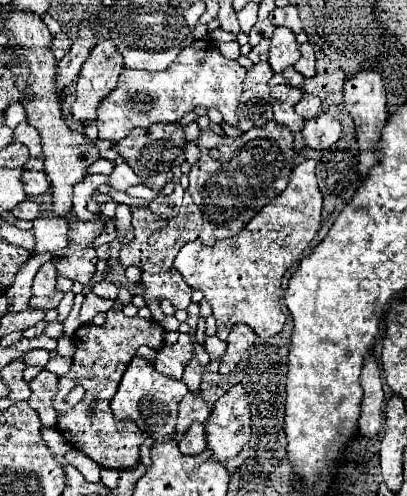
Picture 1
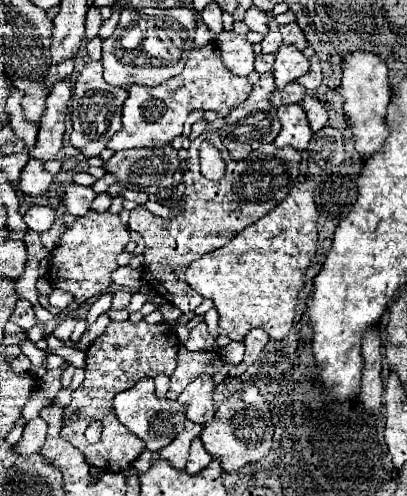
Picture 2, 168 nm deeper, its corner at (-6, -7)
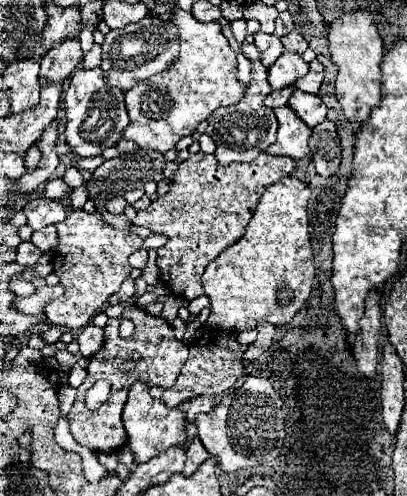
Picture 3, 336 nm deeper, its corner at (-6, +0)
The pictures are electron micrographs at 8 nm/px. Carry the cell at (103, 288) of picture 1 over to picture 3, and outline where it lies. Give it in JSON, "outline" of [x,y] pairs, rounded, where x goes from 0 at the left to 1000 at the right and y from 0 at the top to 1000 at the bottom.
{"outline":[[[310,563],[310,567],[300,571],[295,587],[290,587],[290,591],[280,591],[280,595],[265,603],[265,611],[275,611],[275,615],[285,615],[285,611],[310,611],[310,607],[314,607],[314,603],[324,603],[329,595],[334,595],[329,563]]]}

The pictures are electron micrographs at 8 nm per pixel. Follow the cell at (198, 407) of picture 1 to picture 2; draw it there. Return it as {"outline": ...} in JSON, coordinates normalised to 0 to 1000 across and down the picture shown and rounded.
{"outline":[[[457,847],[452,859],[457,859],[452,871],[437,875],[423,895],[413,895],[408,903],[398,903],[398,907],[388,911],[393,923],[423,931],[423,940],[428,940],[428,944],[442,944],[442,948],[457,940],[462,911],[467,911],[467,891],[472,891],[482,879],[491,879],[491,871],[496,871],[496,859],[482,855],[482,851]]]}

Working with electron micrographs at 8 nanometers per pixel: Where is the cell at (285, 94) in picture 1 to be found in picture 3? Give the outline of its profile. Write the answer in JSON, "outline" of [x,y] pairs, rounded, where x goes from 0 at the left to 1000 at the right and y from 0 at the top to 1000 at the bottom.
{"outline":[[[708,212],[673,220],[673,232],[683,240],[683,280],[654,300],[654,308],[698,313],[722,325],[747,321],[762,308],[757,276],[767,260],[747,252],[747,244],[737,244]]]}

